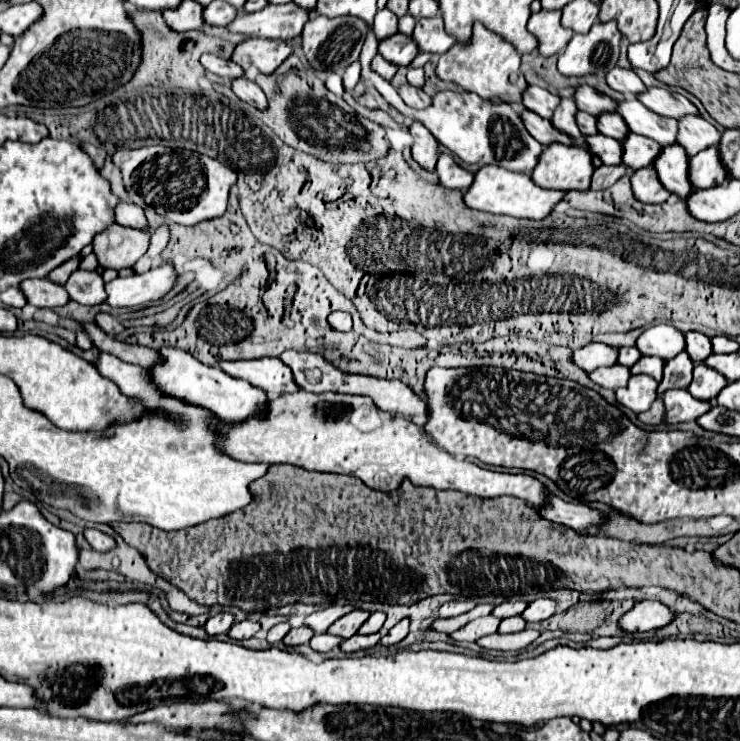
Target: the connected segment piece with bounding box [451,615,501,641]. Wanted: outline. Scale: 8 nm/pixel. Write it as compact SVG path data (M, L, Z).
M493 615L479 617L479 619L473 619L471 623L467 623L465 627L461 627L459 631L455 631L451 637L455 641L477 641L489 633L497 633L499 623L501 623L501 619L497 619Z

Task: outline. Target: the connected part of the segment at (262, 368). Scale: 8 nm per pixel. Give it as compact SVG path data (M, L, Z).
M261 357L251 361L217 361L217 365L231 377L245 379L253 387L267 393L269 399L279 397L281 393L295 393L293 373L287 365L281 365L281 359Z

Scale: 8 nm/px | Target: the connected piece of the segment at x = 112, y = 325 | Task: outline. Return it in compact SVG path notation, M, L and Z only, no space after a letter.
M99 313L99 315L95 317L95 323L97 323L105 333L109 333L111 337L115 337L115 335L119 335L119 333L123 331L123 325L121 325L113 315L109 315L109 313Z

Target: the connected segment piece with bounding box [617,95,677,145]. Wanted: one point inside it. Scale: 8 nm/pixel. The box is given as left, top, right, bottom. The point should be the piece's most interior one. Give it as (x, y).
(639, 119)

